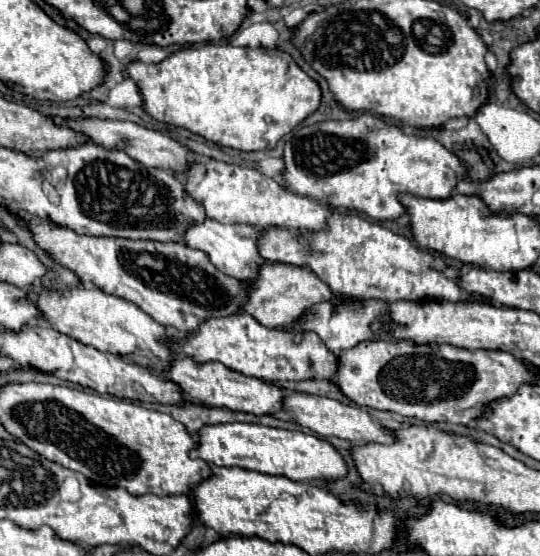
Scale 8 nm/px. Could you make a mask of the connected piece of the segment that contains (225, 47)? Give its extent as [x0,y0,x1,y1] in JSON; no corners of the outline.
[126,44,322,150]

